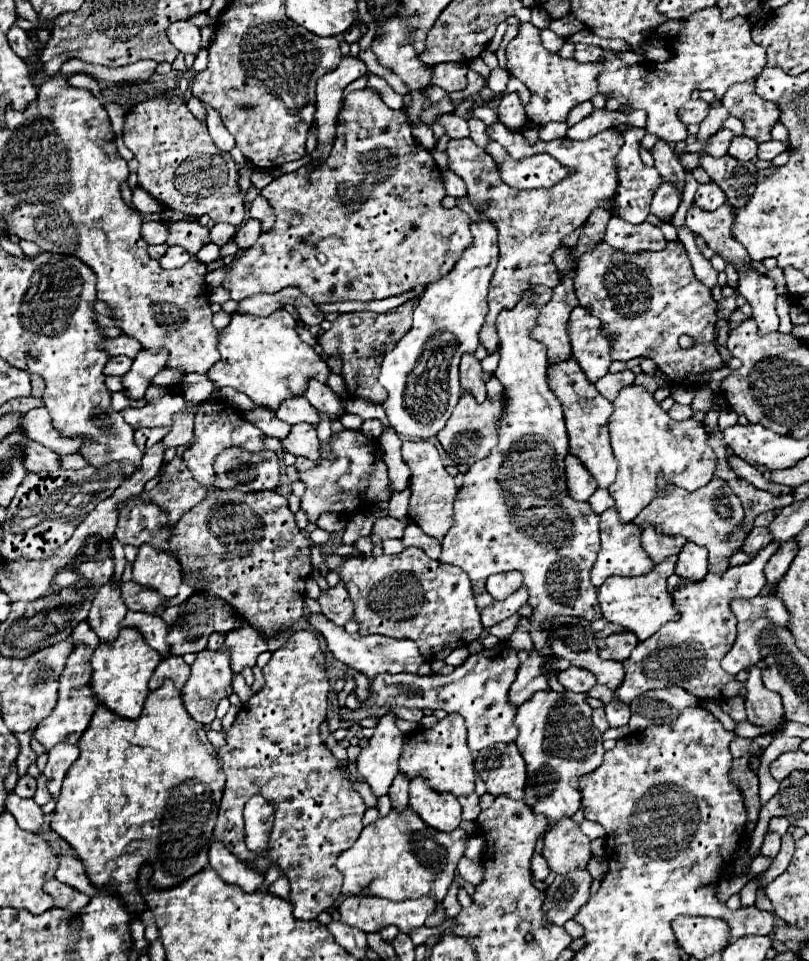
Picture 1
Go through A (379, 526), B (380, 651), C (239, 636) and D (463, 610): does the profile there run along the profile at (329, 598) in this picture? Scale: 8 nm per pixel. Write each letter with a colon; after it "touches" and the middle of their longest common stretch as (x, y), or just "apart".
A: apart
B: touches (331, 621)
C: apart
D: touches (349, 597)

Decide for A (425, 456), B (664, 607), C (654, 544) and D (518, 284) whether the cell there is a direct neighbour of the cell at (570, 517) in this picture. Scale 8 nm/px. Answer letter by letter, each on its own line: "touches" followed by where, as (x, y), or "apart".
A: touches (452, 515)
B: touches (596, 598)
C: apart
D: touches (515, 306)

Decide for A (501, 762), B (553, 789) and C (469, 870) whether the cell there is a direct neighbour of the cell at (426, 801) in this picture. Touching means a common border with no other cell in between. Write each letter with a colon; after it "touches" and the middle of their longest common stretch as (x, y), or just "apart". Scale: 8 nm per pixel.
A: apart
B: apart
C: apart

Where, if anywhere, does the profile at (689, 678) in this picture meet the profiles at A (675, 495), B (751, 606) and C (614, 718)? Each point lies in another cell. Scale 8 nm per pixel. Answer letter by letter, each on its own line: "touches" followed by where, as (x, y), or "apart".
A: touches (719, 573)
B: touches (735, 634)
C: touches (620, 702)

